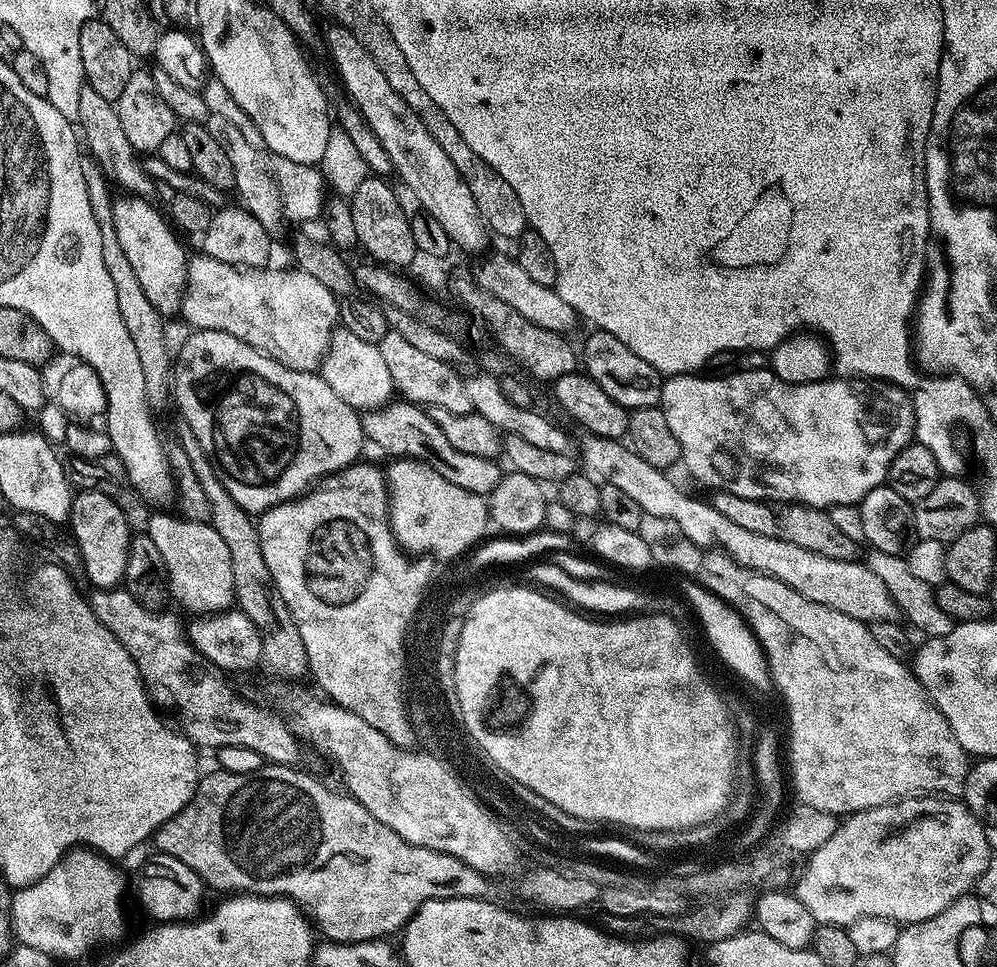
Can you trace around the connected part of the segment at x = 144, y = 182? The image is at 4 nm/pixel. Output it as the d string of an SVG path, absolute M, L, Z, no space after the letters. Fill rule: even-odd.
M86 86L82 90L82 99L78 105L78 128L87 151L99 162L104 174L117 189L120 187L125 193L140 199L152 198L151 195L158 189L157 183L146 172L143 159L126 139L126 133L122 131L122 122L118 122L116 105L113 101L102 98L98 90Z

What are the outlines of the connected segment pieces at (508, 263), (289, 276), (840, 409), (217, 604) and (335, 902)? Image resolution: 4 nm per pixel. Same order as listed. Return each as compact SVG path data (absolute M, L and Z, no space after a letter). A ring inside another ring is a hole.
M496 252L493 256L488 256L474 271L474 278L482 290L490 290L494 298L502 298L502 302L507 302L509 306L514 306L522 318L530 318L534 326L542 326L542 330L554 330L561 334L572 334L578 323L578 317L574 306L570 302L559 296L555 288L547 288L539 282L533 282L522 270L522 266L511 255L503 256Z
M198 254L189 259L188 262L188 286L184 292L184 306L182 309L182 317L191 327L196 330L222 330L222 334L234 334L234 338L242 338L242 342L246 342L246 346L254 346L254 350L258 350L262 354L266 354L270 358L274 358L282 366L286 366L290 370L298 370L299 372L315 372L319 373L324 367L324 357L328 355L328 348L332 342L332 336L335 335L340 321L341 301L335 292L326 290L326 286L322 286L322 282L318 282L318 278L306 274L295 266L288 268L272 268L265 267L263 270L254 268L235 268L226 262L218 262L214 258Z
M771 367L763 368L762 370L746 370L741 372L739 370L731 372L729 376L723 376L722 378L710 378L709 376L703 376L700 374L685 374L683 376L669 376L663 381L660 389L660 402L659 408L666 414L666 423L670 426L670 431L673 432L674 438L678 438L678 446L680 447L680 459L683 467L688 467L688 472L696 480L701 480L702 483L708 487L708 490L720 489L722 491L729 491L731 494L738 494L739 497L763 500L767 502L779 502L778 500L784 500L780 502L791 502L793 504L804 504L814 508L829 509L834 504L854 504L859 505L860 499L866 494L870 494L870 490L881 487L888 479L888 471L890 470L891 463L894 462L894 458L899 452L909 444L913 443L914 431L916 428L916 415L912 410L913 399L909 396L909 393L903 388L897 388L887 382L876 382L869 386L864 382L853 382L848 378L825 378L820 381L810 382L809 384L791 384L790 382L783 381L782 378L778 378L772 372Z
M164 510L149 515L146 534L154 538L154 546L166 562L168 590L188 614L215 614L229 611L236 604L234 569L230 566L230 549L222 542L211 523L190 522L179 514L167 516Z
M265 763L254 773L236 774L223 770L215 771L209 776L208 773L201 775L196 785L196 792L190 798L190 802L186 802L186 806L182 810L178 810L178 814L174 814L174 818L170 818L163 826L156 829L154 841L156 840L155 851L159 855L178 858L178 862L190 866L190 870L198 873L200 879L209 889L217 888L218 891L224 892L220 894L283 896L294 900L307 913L311 914L319 935L321 932L324 935L323 939L333 944L361 944L367 940L384 940L391 932L399 933L410 917L423 904L431 900L489 900L491 902L500 900L500 892L496 889L497 881L493 877L483 876L481 872L474 870L474 866L466 866L466 862L462 862L450 854L422 846L414 846L410 842L406 842L401 836L394 834L394 830L390 830L390 826L378 822L378 818L374 818L374 814L370 814L370 810L366 810L366 806L362 806L362 802L358 802L343 791L340 791L341 793L331 792L326 785L319 784L314 777L307 776L304 772L298 772L300 770L297 767Z

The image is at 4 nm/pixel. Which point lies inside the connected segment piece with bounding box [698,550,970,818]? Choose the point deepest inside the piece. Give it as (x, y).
(862, 732)

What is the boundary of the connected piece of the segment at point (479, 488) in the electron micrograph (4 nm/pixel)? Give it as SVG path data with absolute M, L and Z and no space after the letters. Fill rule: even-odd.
M407 402L396 403L386 404L383 410L363 413L364 434L369 445L377 444L382 451L389 452L389 457L392 458L420 460L423 464L429 464L431 468L438 470L438 474L442 474L442 478L454 482L454 486L462 486L462 490L470 490L470 494L487 497L496 489L502 475L502 469L499 468L496 460L478 458L478 454L462 454L462 450L454 450L454 446L450 446L450 441L446 439L446 434L438 430L438 422L434 422L434 418L430 418L421 405Z

